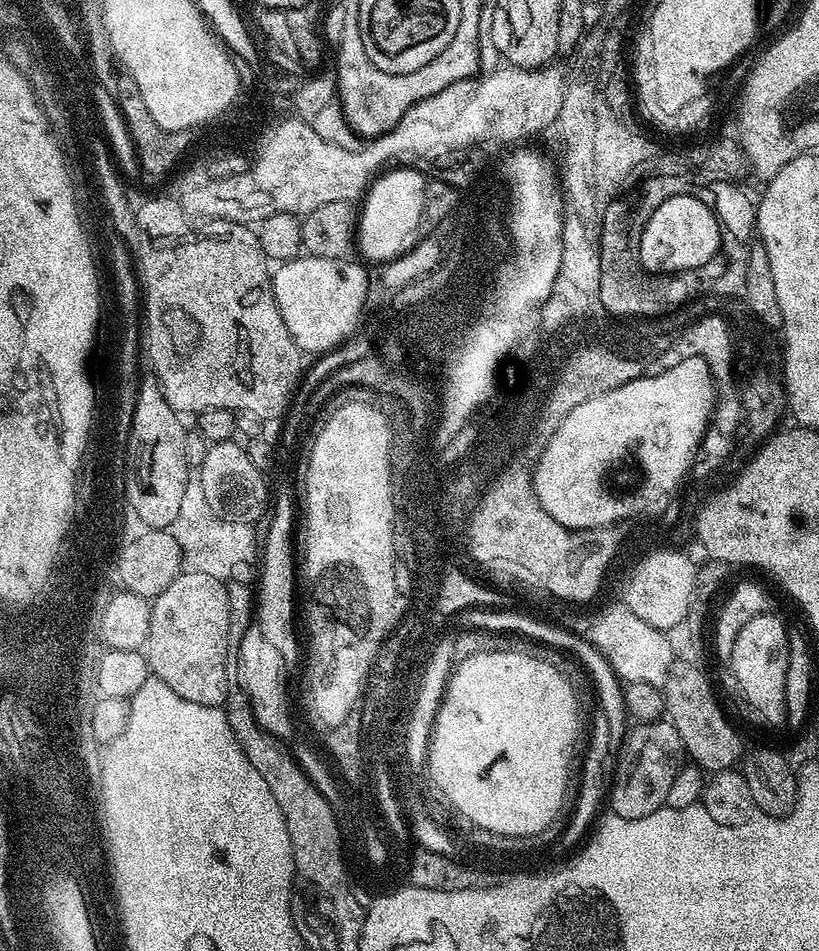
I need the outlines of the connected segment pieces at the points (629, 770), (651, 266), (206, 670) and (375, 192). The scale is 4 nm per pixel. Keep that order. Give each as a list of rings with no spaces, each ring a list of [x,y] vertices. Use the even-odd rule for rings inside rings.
[[[667,718],[651,720],[649,724],[633,723],[624,738],[620,759],[616,762],[616,777],[610,782],[612,788],[611,811],[617,816],[635,822],[665,807],[670,785],[678,778],[678,770],[686,763],[682,739]]]
[[[674,196],[652,214],[638,232],[638,257],[647,273],[686,271],[702,266],[718,254],[716,239],[722,236],[721,224],[711,207],[694,197]]]
[[[181,571],[178,578],[174,578],[174,582],[170,582],[170,586],[166,586],[166,590],[162,590],[162,594],[158,594],[150,604],[150,628],[148,637],[142,649],[148,658],[148,667],[151,675],[157,680],[166,682],[166,686],[170,686],[170,690],[174,690],[174,694],[178,694],[183,700],[188,700],[192,704],[205,704],[211,708],[219,708],[229,699],[228,680],[230,684],[230,650],[228,654],[228,643],[230,637],[228,635],[228,627],[230,626],[230,614],[228,613],[228,584],[223,579],[220,581],[219,575],[211,576],[210,574],[188,573]]]
[[[396,166],[388,171],[372,181],[358,212],[358,252],[360,248],[365,261],[387,262],[415,246],[412,239],[416,235],[420,202],[426,198],[426,186],[421,184],[420,177],[412,174],[412,166]]]

